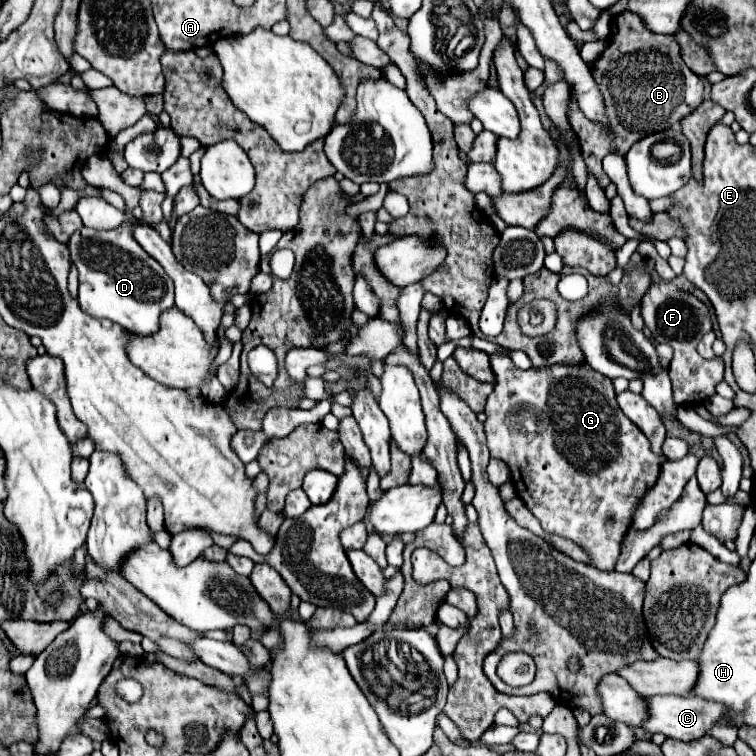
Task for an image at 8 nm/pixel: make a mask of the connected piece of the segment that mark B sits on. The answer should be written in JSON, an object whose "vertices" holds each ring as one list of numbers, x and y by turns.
{"vertices":[[622,12,612,18,612,30,604,54,592,64,592,76,600,86,608,116,608,130,592,122,578,110,576,98,568,100,568,120,582,148,588,172,604,190,610,178,602,174,602,158,616,152,626,154,630,146,648,134,662,132,692,114,702,102,704,80,696,76,680,58,680,48,672,36,650,32,640,16]]}

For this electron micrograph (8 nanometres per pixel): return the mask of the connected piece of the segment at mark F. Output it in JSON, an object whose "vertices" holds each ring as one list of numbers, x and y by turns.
{"vertices":[[658,282,648,288,642,298,642,318,652,330,656,342,668,342,674,348,674,358,670,362,670,380,674,386,674,402,678,405,703,403,716,390,716,384,723,380,724,362,721,357,711,360,702,358,696,350,700,338,712,330,712,320,708,306,702,304,690,292,680,292,672,282]]}

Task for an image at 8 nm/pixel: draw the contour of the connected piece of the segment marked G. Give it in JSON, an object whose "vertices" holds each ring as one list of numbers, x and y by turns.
{"vertices":[[494,354,490,356,490,366,496,376,484,410,488,414,484,432,490,456,508,464,516,494,546,532,580,544,598,570,614,570,620,542,632,524,632,512,644,492,656,482,666,458,658,454,650,456,648,438,620,410,610,378,604,378,602,384,602,374,596,374,586,362,580,366,554,364,524,372,506,354]]}

